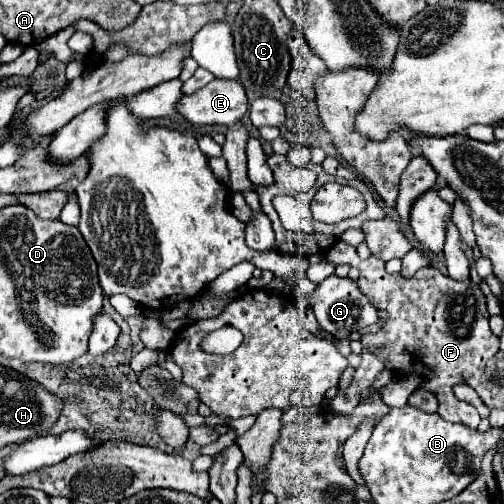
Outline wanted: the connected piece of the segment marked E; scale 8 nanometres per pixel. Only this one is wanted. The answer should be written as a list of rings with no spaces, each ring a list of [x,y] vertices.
[[[214,79],[192,95],[182,95],[178,113],[194,125],[234,125],[248,109],[244,87],[234,79]]]

